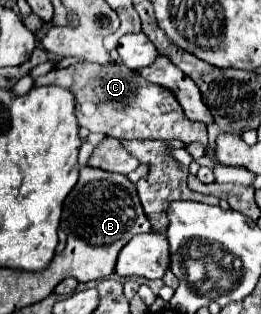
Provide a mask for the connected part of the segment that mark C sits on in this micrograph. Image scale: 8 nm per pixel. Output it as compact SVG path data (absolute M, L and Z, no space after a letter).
M77 63L63 69L55 69L55 85L71 89L77 99L79 125L89 131L111 135L117 139L161 139L207 145L207 127L197 121L189 121L175 99L175 95L161 85L143 81L137 71L125 65L95 65Z

